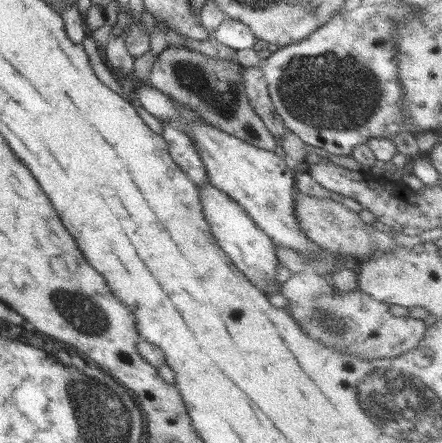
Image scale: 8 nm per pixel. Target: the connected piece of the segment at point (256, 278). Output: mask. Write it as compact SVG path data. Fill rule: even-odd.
M209 180L204 186L198 186L198 191L203 205L203 211L201 211L203 218L210 226L223 252L260 291L274 288L276 286L275 276L279 273L279 260L275 254L276 246L273 240L253 223L253 219L230 196L213 186Z

